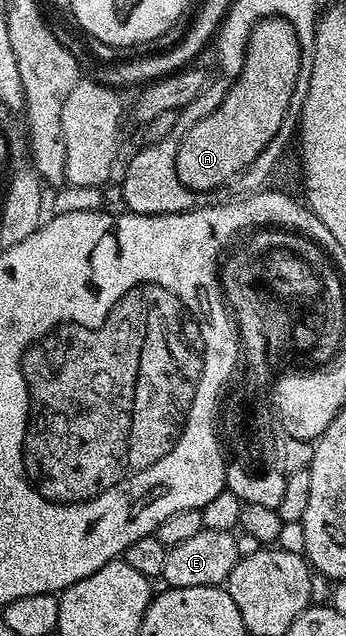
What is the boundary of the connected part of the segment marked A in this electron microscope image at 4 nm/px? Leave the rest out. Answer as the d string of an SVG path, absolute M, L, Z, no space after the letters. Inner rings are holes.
M267 16L255 24L252 34L246 43L246 57L240 74L234 79L234 85L228 90L224 102L212 110L204 118L196 120L194 124L181 133L176 150L176 178L185 188L190 189L195 194L210 192L213 188L218 188L221 184L226 184L229 180L237 181L242 173L276 138L276 130L280 130L280 122L284 122L286 115L292 111L290 104L294 100L294 91L299 91L298 75L304 72L304 55L302 43L298 41L296 30L290 25L290 21L282 16Z

